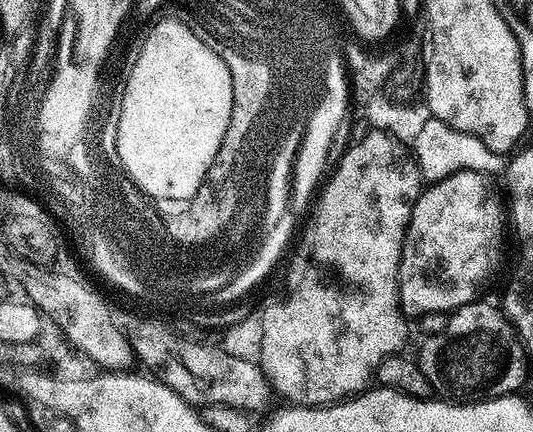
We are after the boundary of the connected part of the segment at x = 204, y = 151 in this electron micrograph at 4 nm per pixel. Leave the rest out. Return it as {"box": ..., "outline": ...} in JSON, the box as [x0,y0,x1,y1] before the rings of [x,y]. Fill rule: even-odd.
{"box":[118,18,233,201],"outline":[[[159,18],[151,26],[143,49],[132,66],[130,80],[124,89],[120,112],[118,145],[122,167],[139,189],[157,201],[160,197],[191,196],[204,181],[202,171],[222,139],[226,115],[233,112],[232,79],[226,79],[228,67],[196,35],[189,22]]]}

